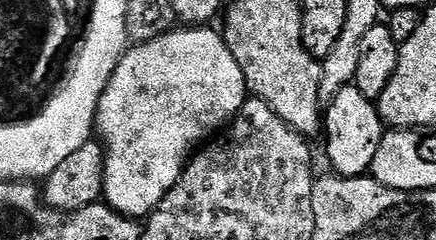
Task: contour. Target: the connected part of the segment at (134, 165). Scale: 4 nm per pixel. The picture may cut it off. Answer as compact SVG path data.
M183 25L167 31L153 41L128 46L105 93L99 99L95 125L105 152L105 202L108 207L130 219L142 220L150 216L159 202L171 192L173 185L177 185L183 175L183 168L187 166L196 148L208 137L222 132L249 98L247 82L241 73L241 65L237 65L237 57L229 53L229 45L222 34L218 30L210 31L211 29L207 25Z

